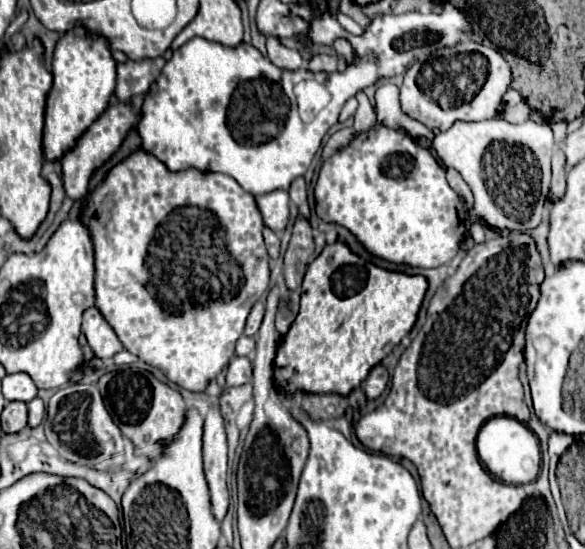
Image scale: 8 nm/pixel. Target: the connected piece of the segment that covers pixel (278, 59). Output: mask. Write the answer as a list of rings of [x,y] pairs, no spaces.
[[[266,37],[266,49],[268,49],[268,59],[280,69],[296,71],[304,65],[304,59],[302,59],[300,51],[284,47],[278,37]]]

